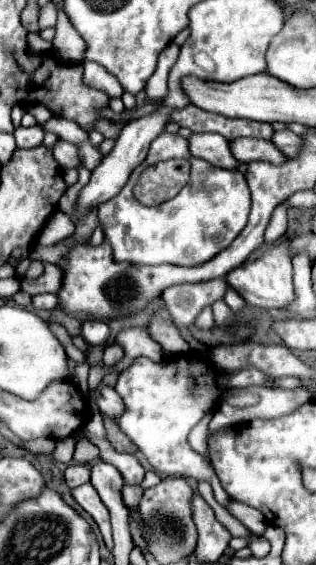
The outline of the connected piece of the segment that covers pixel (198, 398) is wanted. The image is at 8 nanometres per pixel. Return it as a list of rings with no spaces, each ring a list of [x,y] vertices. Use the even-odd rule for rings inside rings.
[[[200,351],[172,355],[172,359],[168,359],[166,363],[156,363],[148,357],[138,357],[128,369],[119,374],[118,383],[114,387],[126,405],[126,413],[118,419],[118,425],[124,429],[124,435],[140,447],[140,451],[146,455],[146,459],[156,471],[164,475],[206,479],[214,489],[216,501],[222,507],[228,507],[230,497],[220,487],[216,473],[212,471],[212,467],[208,467],[208,463],[204,463],[204,459],[196,451],[192,451],[186,437],[190,429],[196,427],[204,419],[204,415],[220,403],[226,391],[250,385],[274,387],[272,381],[276,379],[256,369],[254,365],[246,365],[238,371],[216,369]]]

